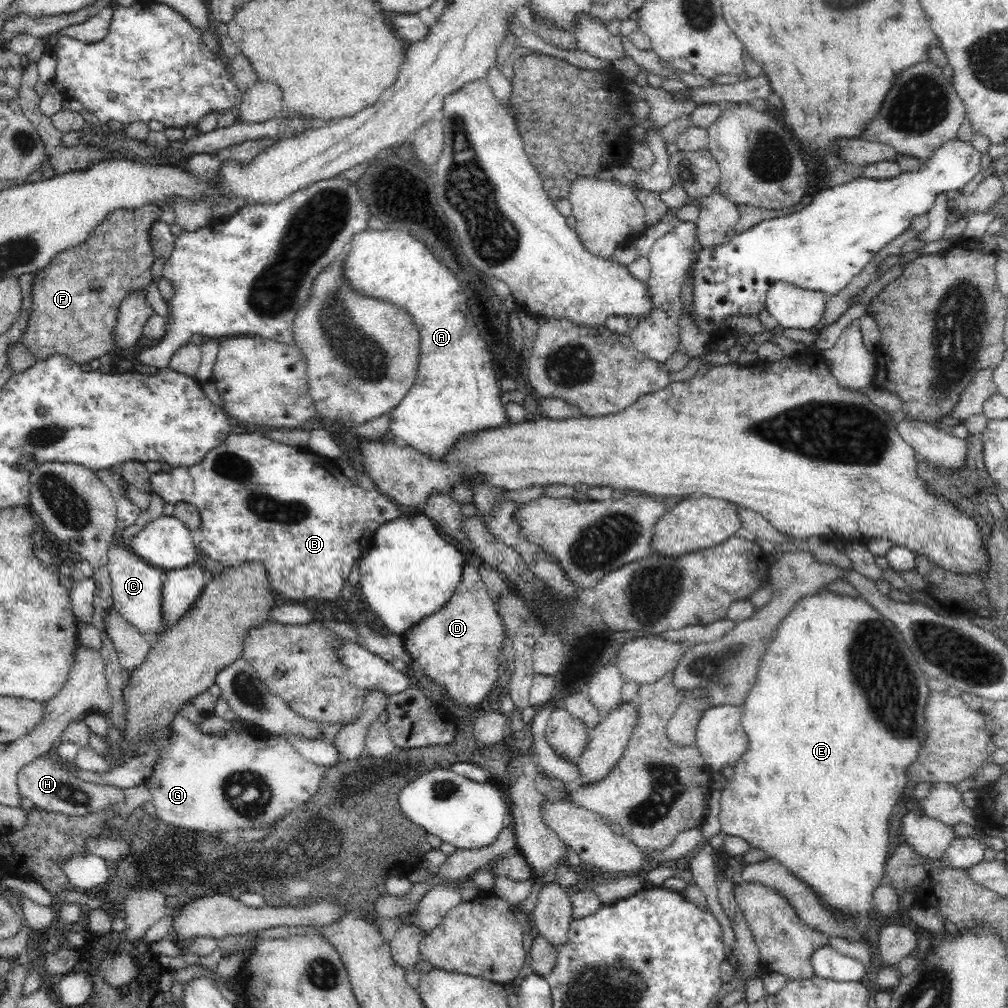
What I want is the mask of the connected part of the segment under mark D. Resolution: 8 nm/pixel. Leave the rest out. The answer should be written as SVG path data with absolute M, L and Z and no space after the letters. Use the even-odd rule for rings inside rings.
M465 562L462 566L462 576L458 586L454 589L450 600L438 612L422 619L413 628L406 630L401 636L401 641L414 664L420 664L424 672L436 684L448 690L448 694L455 701L473 707L482 702L487 695L495 691L499 670L503 666L502 655L507 634L496 603L492 601L488 587L481 578L479 570Z

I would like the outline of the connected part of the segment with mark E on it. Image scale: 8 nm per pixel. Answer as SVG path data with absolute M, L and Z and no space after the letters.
M826 588L824 593L816 592L812 595L800 598L797 604L792 608L792 612L780 622L779 630L775 635L774 640L767 646L766 652L763 654L760 662L760 668L758 670L756 684L754 688L748 693L743 706L743 712L741 716L741 725L744 729L744 734L747 738L746 750L740 755L740 758L734 764L734 779L730 781L730 786L727 789L722 789L721 800L720 800L720 812L718 814L718 820L720 828L724 834L728 836L736 836L736 838L742 838L744 842L748 842L749 848L754 850L762 850L766 858L776 859L790 874L796 877L800 882L806 885L821 902L823 908L827 908L829 912L833 912L835 916L841 916L841 918L847 918L851 920L855 926L862 924L864 920L872 918L872 910L874 910L874 892L882 886L882 879L884 878L884 871L888 857L888 845L890 844L890 826L888 822L893 818L895 810L897 808L898 800L900 796L904 794L904 788L908 782L908 768L912 766L918 760L920 756L920 750L922 746L926 744L927 732L926 732L926 719L924 719L924 710L926 710L926 704L928 704L928 696L930 696L931 690L928 688L928 677L924 674L924 671L917 664L917 660L914 658L912 651L904 641L902 634L896 629L892 622L885 620L883 616L876 612L865 600L852 599L851 597L836 597L831 595Z

